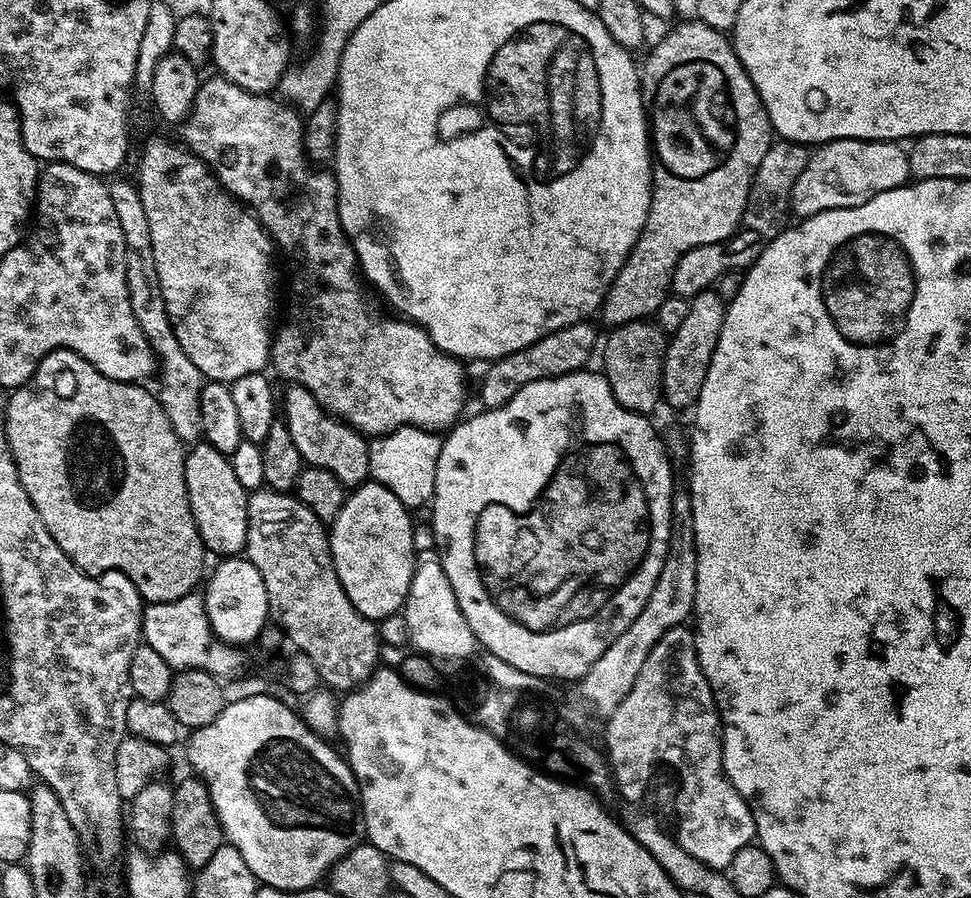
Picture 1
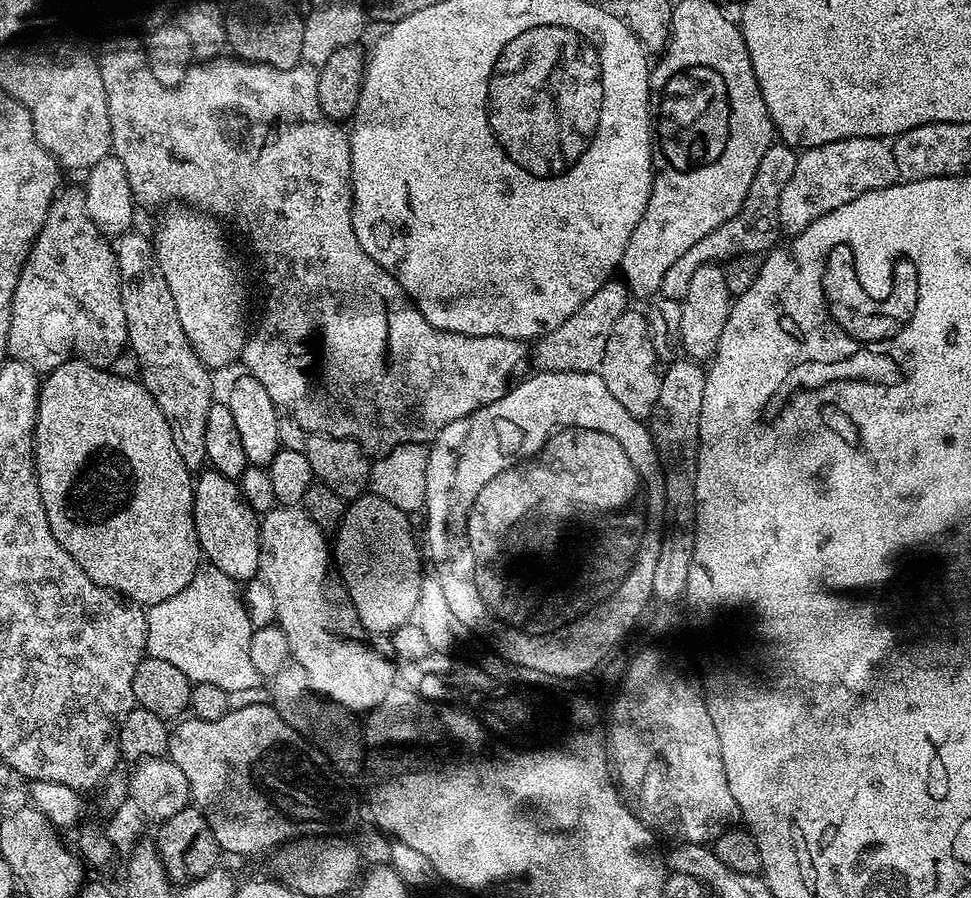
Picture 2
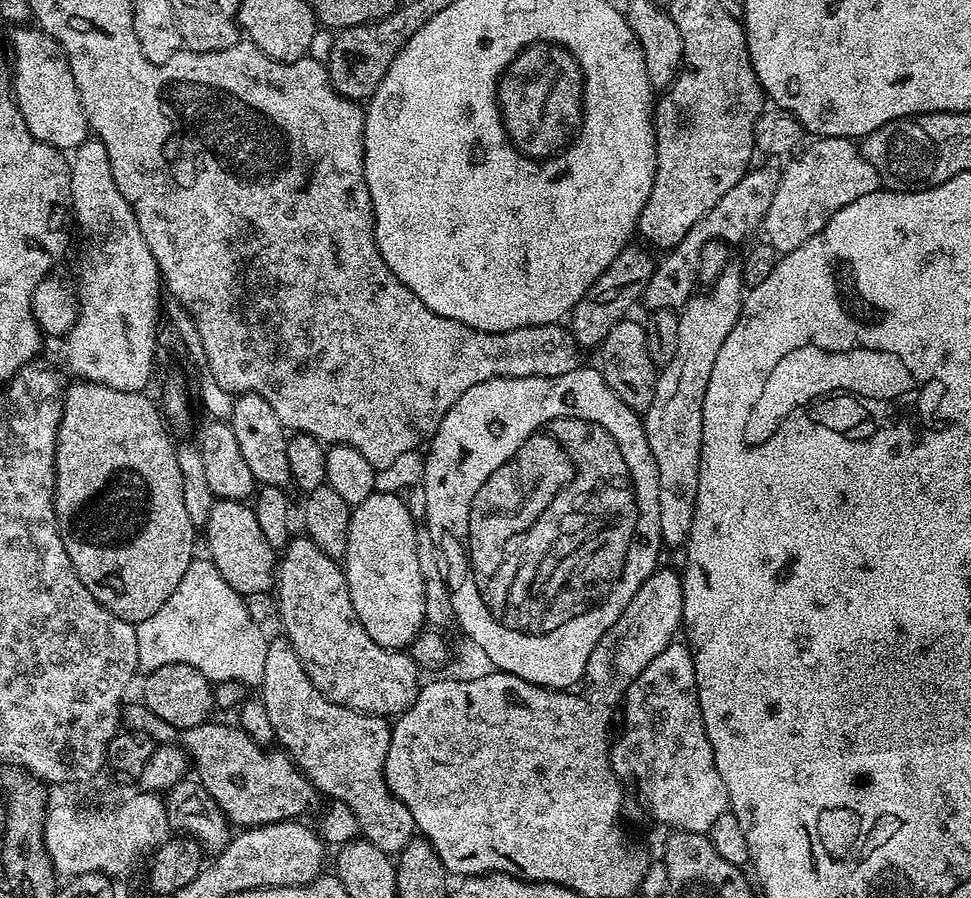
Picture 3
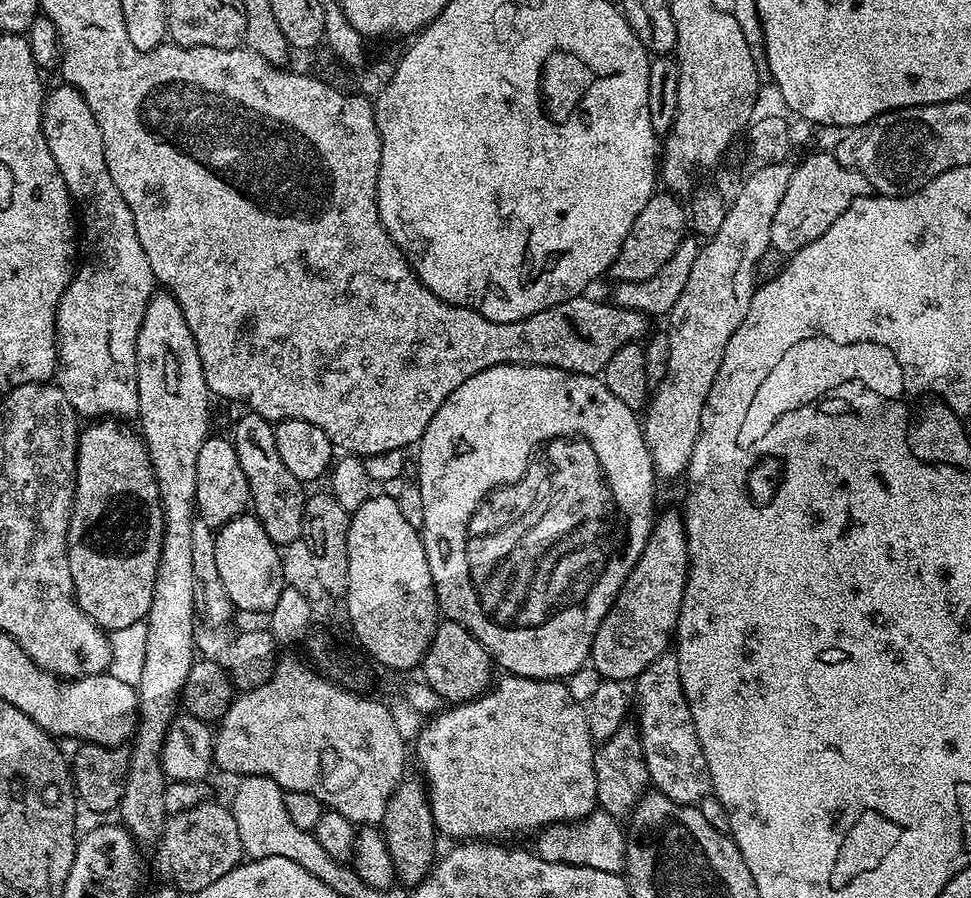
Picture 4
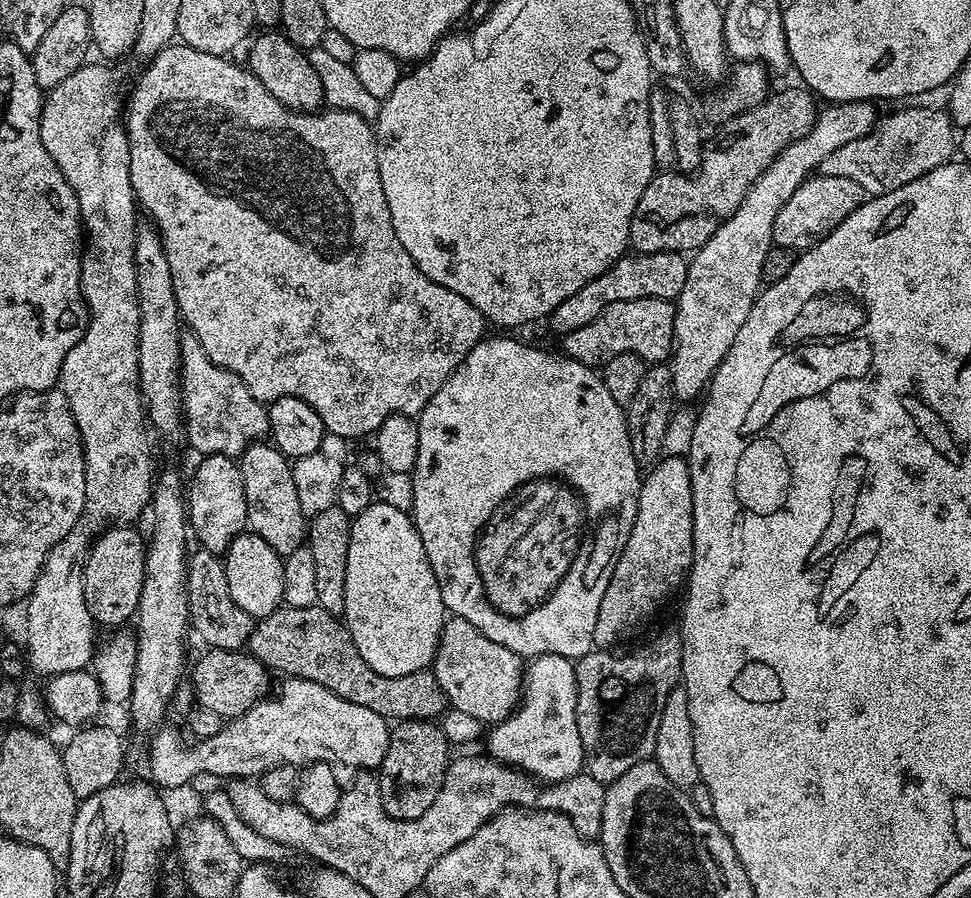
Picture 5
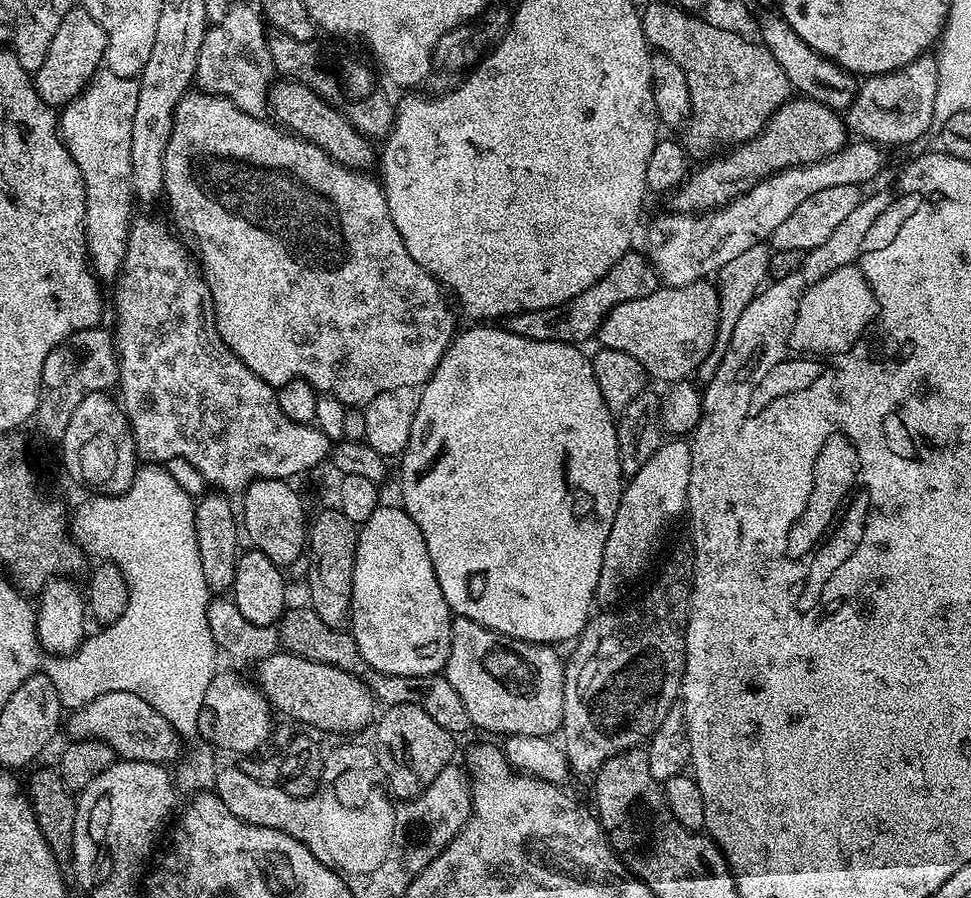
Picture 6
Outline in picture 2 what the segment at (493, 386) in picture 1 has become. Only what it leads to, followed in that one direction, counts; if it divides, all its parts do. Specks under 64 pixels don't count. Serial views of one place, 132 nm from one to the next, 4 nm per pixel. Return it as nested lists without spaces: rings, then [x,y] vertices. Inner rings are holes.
[[[610,278],[558,330],[550,330],[539,337],[530,348],[530,364],[536,372],[595,372],[602,362],[602,354],[606,350],[606,341],[610,338],[610,330],[614,330],[614,322],[629,311],[630,293],[627,286],[619,279]]]

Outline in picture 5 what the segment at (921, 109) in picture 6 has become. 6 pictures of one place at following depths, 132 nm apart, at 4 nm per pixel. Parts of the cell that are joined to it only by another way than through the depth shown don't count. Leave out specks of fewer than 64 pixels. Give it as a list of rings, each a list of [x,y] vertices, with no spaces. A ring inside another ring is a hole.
[[[871,100],[853,104],[829,103],[821,107],[813,128],[776,155],[754,186],[750,186],[742,206],[738,206],[736,213],[723,221],[718,231],[691,257],[686,286],[682,286],[682,294],[674,301],[676,317],[670,367],[677,401],[692,402],[690,400],[696,395],[699,397],[716,373],[726,350],[734,346],[734,338],[738,338],[738,330],[742,330],[742,322],[746,322],[746,314],[750,314],[761,291],[762,262],[774,247],[774,218],[778,218],[778,210],[786,206],[786,198],[790,198],[790,194],[794,194],[794,190],[798,190],[798,186],[819,169],[823,160],[838,150],[838,146],[846,146],[846,142],[854,142],[854,138],[862,138],[871,132],[878,119],[876,108]]]

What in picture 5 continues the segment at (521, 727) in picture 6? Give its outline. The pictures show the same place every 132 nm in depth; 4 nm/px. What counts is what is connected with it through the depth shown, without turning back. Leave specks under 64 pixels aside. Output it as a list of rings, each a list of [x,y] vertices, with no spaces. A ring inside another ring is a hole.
[[[454,615],[444,621],[430,671],[438,678],[438,686],[442,686],[449,705],[478,718],[485,726],[495,726],[516,711],[526,679],[522,657],[514,654],[514,650],[506,650],[506,646],[498,646],[498,642],[490,642],[482,630],[470,626],[466,618]]]

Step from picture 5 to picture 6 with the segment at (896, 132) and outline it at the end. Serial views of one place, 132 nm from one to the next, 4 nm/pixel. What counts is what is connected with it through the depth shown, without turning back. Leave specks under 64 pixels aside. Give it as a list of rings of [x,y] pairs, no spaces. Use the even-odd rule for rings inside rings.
[[[857,139],[855,142],[848,142],[837,153],[830,154],[821,161],[775,172],[774,175],[758,182],[749,192],[743,192],[741,196],[734,197],[721,207],[699,214],[672,212],[667,214],[668,216],[658,217],[648,232],[646,255],[652,261],[652,268],[659,276],[661,285],[665,288],[681,288],[705,278],[715,277],[720,268],[728,262],[733,262],[738,254],[745,253],[750,246],[765,243],[774,234],[774,230],[778,230],[778,226],[782,226],[782,222],[786,222],[786,218],[790,218],[790,214],[794,214],[794,210],[798,210],[798,206],[802,206],[802,202],[810,198],[810,194],[818,194],[818,190],[830,190],[830,186],[867,186],[883,170],[884,152],[885,149],[881,145],[873,144],[870,140]]]

